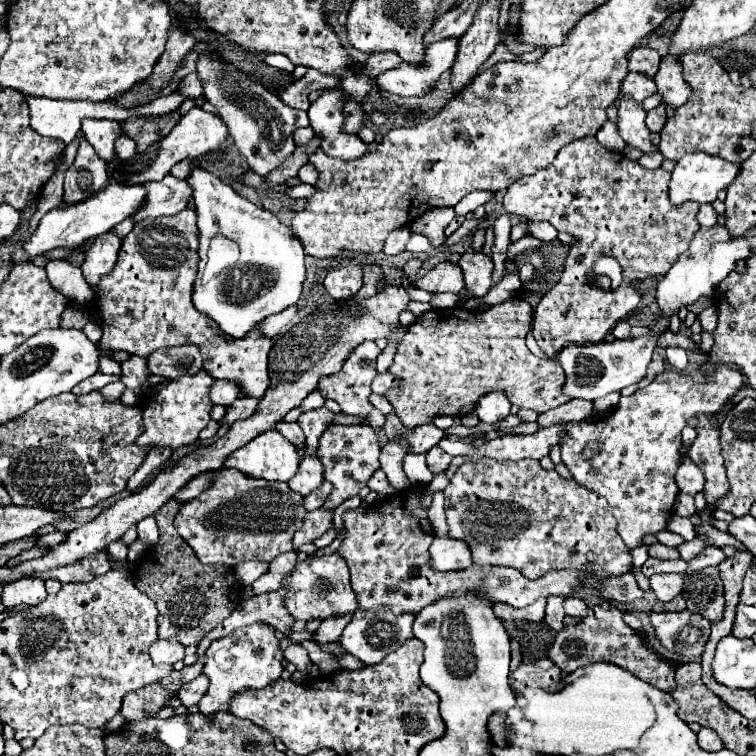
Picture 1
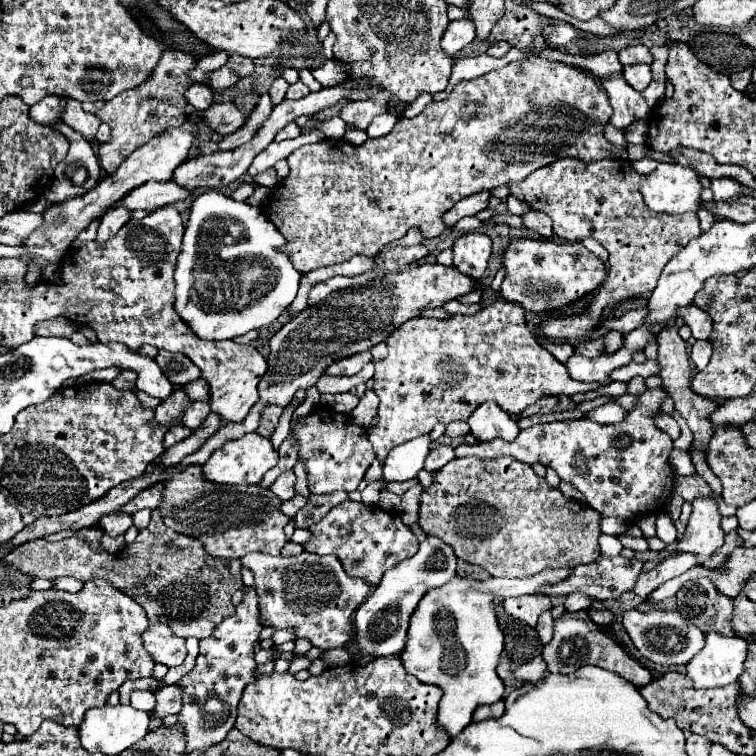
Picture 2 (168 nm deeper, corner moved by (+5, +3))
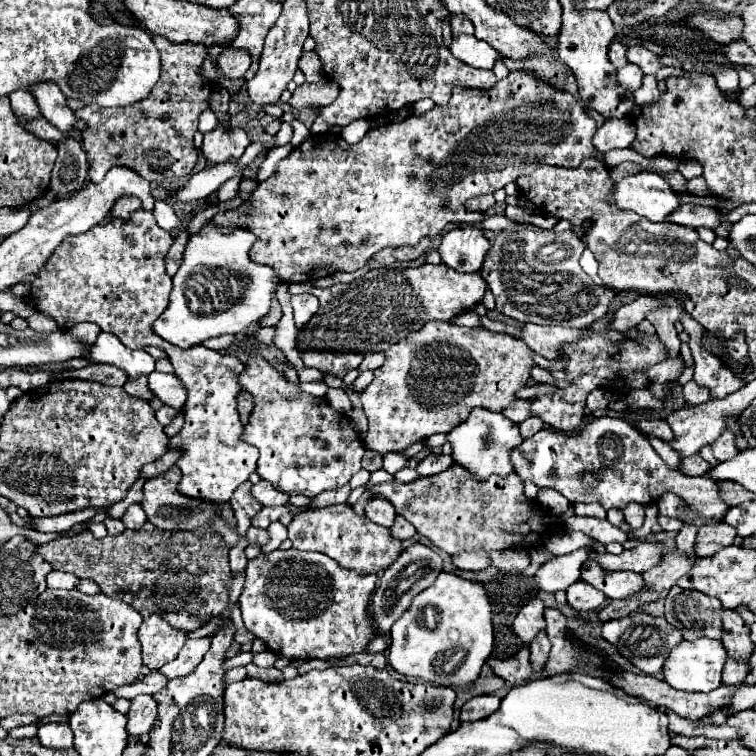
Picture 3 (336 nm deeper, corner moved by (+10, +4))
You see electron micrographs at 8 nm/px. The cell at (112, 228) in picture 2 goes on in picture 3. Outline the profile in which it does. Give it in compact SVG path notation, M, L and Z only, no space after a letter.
M124 196L124 198L120 198L116 204L114 204L114 208L112 208L112 220L116 220L116 218L122 218L122 220L126 220L130 214L134 214L136 210L140 208L140 200L134 200L134 198L128 198L128 196Z

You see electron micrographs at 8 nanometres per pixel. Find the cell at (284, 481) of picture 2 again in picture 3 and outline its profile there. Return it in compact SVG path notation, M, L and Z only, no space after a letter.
M262 480L258 484L252 486L252 496L262 504L262 506L280 506L280 504L288 504L288 494L280 492L278 488L274 488L270 482Z

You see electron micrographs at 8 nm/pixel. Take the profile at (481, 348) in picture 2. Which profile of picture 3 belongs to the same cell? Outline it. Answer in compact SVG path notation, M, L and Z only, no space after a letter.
M426 322L420 330L410 332L400 342L392 344L384 352L386 360L374 370L374 380L360 394L362 410L368 418L368 434L364 438L366 450L378 452L380 456L390 450L406 450L418 440L424 440L438 432L450 432L458 428L470 414L472 408L482 406L492 412L502 412L506 406L516 402L516 392L526 388L530 372L536 366L534 352L512 334L492 332L486 328L466 328L452 322Z

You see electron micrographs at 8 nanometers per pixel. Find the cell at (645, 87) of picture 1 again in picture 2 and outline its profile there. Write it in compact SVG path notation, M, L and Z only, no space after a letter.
M649 65L625 67L623 69L623 77L635 91L643 91L651 83L651 67Z

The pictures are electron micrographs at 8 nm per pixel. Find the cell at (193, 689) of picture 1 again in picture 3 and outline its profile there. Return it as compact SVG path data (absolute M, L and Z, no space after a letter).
M136 696L128 710L128 732L130 736L142 736L150 732L158 716L158 704L152 696Z

